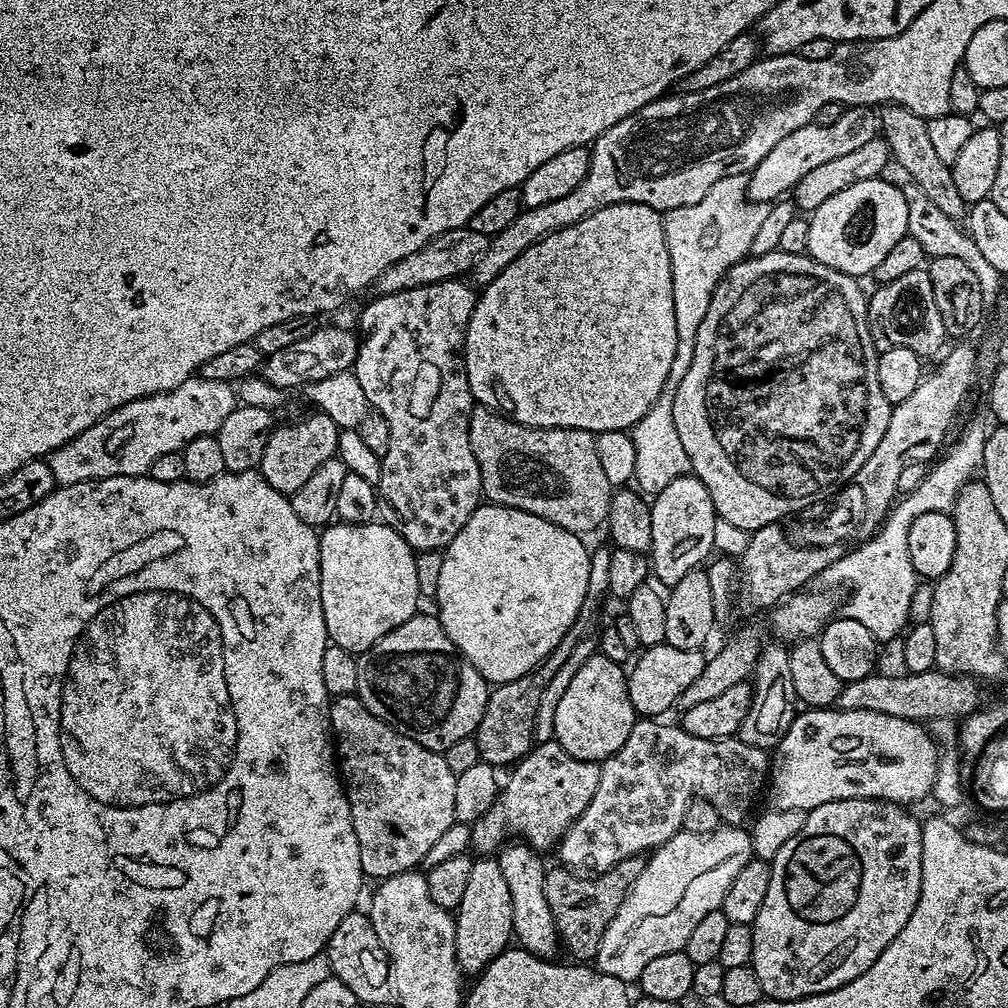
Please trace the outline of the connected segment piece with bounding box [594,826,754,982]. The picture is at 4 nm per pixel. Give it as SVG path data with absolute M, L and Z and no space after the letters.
M719 826L712 833L677 832L674 838L647 857L642 874L638 874L618 914L614 914L610 926L602 934L600 949L594 957L595 967L619 980L636 982L653 958L684 951L690 930L694 930L694 926L698 926L699 920L706 918L706 914L723 909L726 890L730 890L742 866L746 866L753 858L752 838L743 827Z

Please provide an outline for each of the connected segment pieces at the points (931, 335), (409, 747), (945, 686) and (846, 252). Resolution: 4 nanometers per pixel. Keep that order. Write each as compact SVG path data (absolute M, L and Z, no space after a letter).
M924 268L910 270L910 274L902 274L875 290L876 293L868 296L868 325L877 349L905 348L914 350L921 358L928 358L945 347L942 314L938 314L934 286L930 286L930 274Z
M355 694L335 697L329 703L328 717L332 723L334 751L338 757L338 771L343 779L344 791L350 802L350 818L354 822L354 834L358 834L358 850L360 851L360 861L365 877L372 879L373 876L373 881L379 882L403 872L413 871L423 861L426 850L430 850L430 846L434 846L434 842L438 842L438 838L442 838L442 834L446 834L446 830L450 830L450 826L457 823L456 811L454 810L454 786L456 785L457 773L452 772L450 766L446 766L446 758L443 754L431 752L426 746L414 742L414 738L402 734L398 729L382 722L374 714L370 714L370 710L366 710L366 706L360 697Z
M913 672L906 676L873 674L847 681L840 689L840 708L846 710L874 710L898 718L917 722L944 720L947 716L963 718L981 707L980 688L971 676L953 676L947 672Z
M885 178L854 182L854 186L846 186L846 190L838 190L834 198L826 198L822 206L818 206L807 217L810 226L810 242L807 255L813 256L818 262L830 266L847 276L864 278L864 275L875 273L878 262L890 254L894 242L908 235L907 208L903 187L891 184Z

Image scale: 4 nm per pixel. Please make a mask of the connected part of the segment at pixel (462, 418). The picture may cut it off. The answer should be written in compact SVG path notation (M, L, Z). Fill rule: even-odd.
M457 278L455 280L443 280L442 282L434 282L433 284L427 284L426 286L418 286L417 288L411 288L410 290L402 290L401 292L385 292L383 294L377 295L377 300L372 300L368 305L364 308L364 313L360 316L360 328L359 331L361 333L368 332L365 336L362 336L360 340L360 348L356 351L356 363L354 365L354 371L356 377L358 378L358 383L361 384L362 390L368 396L368 403L371 405L375 411L380 412L381 416L385 418L388 427L390 428L390 442L389 449L381 459L380 462L380 482L378 485L378 495L386 505L386 508L389 508L390 511L393 512L394 515L397 516L397 520L394 520L394 527L397 532L400 533L400 536L407 544L409 544L417 553L422 552L435 552L437 550L443 550L448 547L449 542L454 538L454 534L458 534L458 530L462 530L462 526L466 526L466 522L470 518L470 514L474 514L474 510L480 507L482 503L482 489L480 487L480 471L478 470L478 462L474 458L474 450L470 450L470 414L472 413L474 407L474 401L472 398L472 391L470 390L470 386L468 385L468 375L466 374L466 370L464 369L464 335L466 334L466 330L468 329L468 319L472 317L472 311L474 310L474 306L476 305L476 301L478 299L478 292L475 287L471 283L463 284L465 281L463 279Z

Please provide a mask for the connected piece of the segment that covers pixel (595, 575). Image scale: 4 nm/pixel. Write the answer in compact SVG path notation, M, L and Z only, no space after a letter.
M606 546L606 548L598 549L597 552L595 549L591 553L591 557L590 582L586 586L586 598L578 610L578 618L570 626L570 630L566 630L562 642L558 642L558 646L554 646L554 650L550 650L550 654L546 654L544 661L537 668L530 669L522 678L505 684L497 684L491 689L488 705L482 714L482 722L476 727L474 733L483 763L493 766L501 766L500 764L512 766L534 747L532 731L534 730L534 714L538 706L538 698L542 698L542 690L550 683L550 678L554 677L558 668L565 665L566 658L573 653L578 642L589 635L592 622L604 604L604 596L609 595L612 548Z

